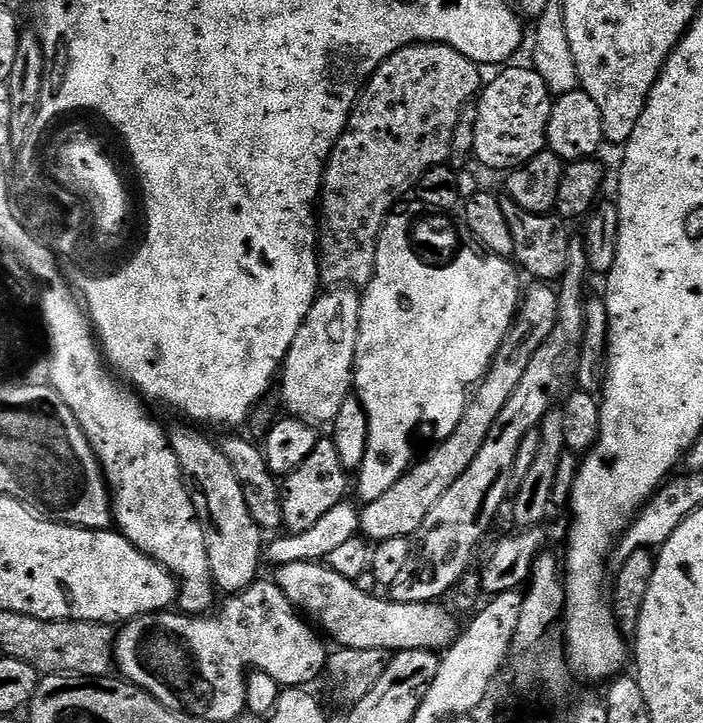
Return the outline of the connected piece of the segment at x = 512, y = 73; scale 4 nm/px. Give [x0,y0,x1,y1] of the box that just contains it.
[474,67,554,168]

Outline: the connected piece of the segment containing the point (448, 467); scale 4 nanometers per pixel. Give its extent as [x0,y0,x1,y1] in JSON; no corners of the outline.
[360,282,558,544]

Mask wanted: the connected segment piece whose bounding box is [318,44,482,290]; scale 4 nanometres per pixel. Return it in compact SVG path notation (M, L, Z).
M412 44L409 48L398 50L382 66L378 66L375 74L368 79L363 92L356 99L356 104L352 107L352 113L348 119L348 124L344 127L344 133L338 138L338 142L332 151L332 157L328 160L328 165L324 167L324 182L320 186L320 198L318 201L318 259L320 262L320 283L325 289L343 288L351 286L357 290L368 287L372 281L372 275L376 269L376 251L378 250L378 237L387 222L388 217L393 215L396 203L404 195L411 193L416 184L431 168L441 167L449 159L452 151L452 131L454 126L458 126L460 116L465 108L473 103L474 97L481 91L482 79L480 80L481 65L476 64L470 58L458 54L445 44Z

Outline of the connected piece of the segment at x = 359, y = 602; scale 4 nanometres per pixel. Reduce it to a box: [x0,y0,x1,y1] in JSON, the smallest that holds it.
[274,562,458,654]

